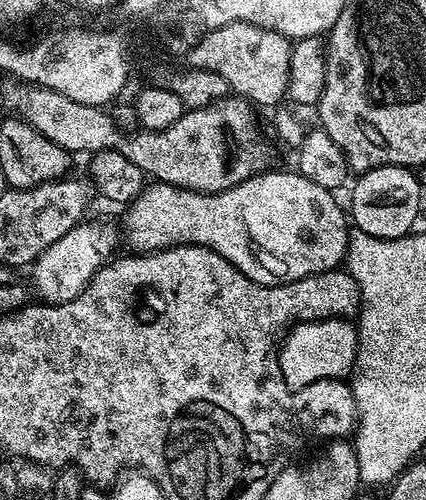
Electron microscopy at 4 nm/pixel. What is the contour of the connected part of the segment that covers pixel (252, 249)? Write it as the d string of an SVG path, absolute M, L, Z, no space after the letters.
M297 171L275 172L256 173L233 187L222 189L220 193L198 193L155 181L144 187L124 212L128 213L121 224L122 236L139 255L158 253L160 249L172 249L174 245L200 245L212 249L258 285L284 285L340 268L347 256L351 233L348 214L335 198L338 196L325 187L317 187L317 183L309 183L309 179Z

